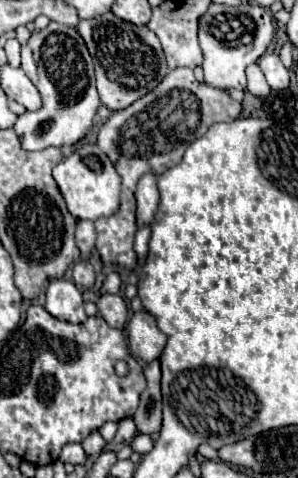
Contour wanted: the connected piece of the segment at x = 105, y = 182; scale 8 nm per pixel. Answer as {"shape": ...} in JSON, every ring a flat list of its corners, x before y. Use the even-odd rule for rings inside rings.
{"shape":[[82,145,70,157,62,159,54,167,54,179,66,199,68,211,76,219,96,221,100,217,110,217,118,211,118,193,120,193,120,179,114,171,110,159,96,147,96,145]]}

